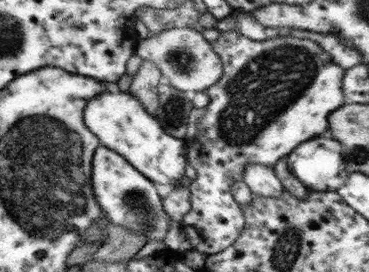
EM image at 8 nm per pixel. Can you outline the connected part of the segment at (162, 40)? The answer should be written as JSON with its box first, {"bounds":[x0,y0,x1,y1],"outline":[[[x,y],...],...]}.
{"bounds":[134,26,222,92],"outline":[[[175,26],[169,30],[161,30],[150,38],[138,40],[134,54],[142,60],[151,60],[163,76],[163,81],[179,91],[203,92],[213,85],[222,74],[219,56],[199,32],[187,26]]]}

